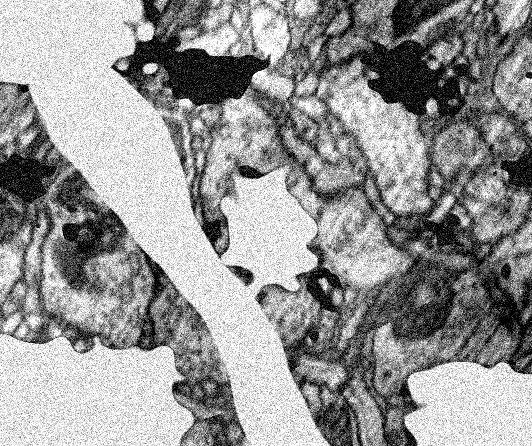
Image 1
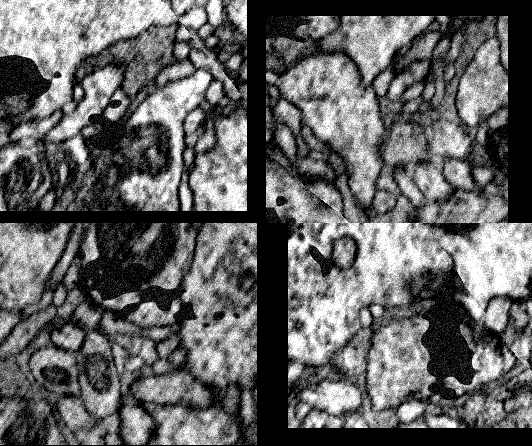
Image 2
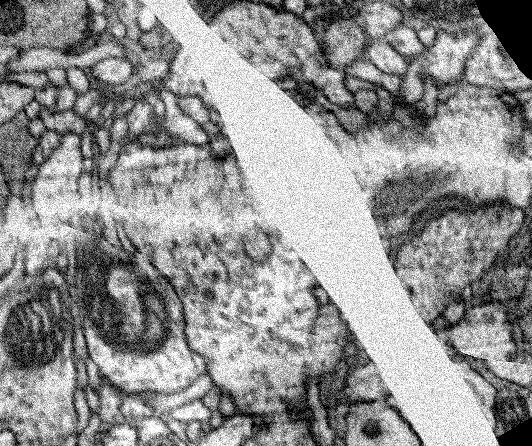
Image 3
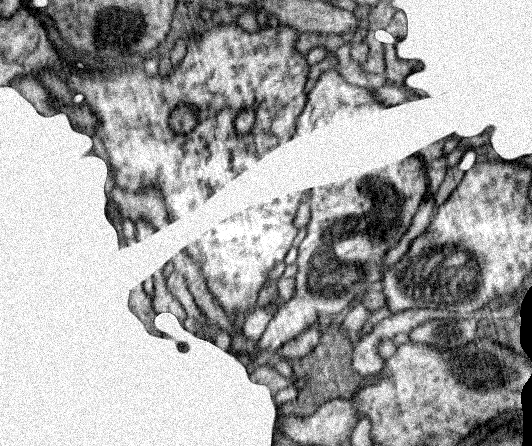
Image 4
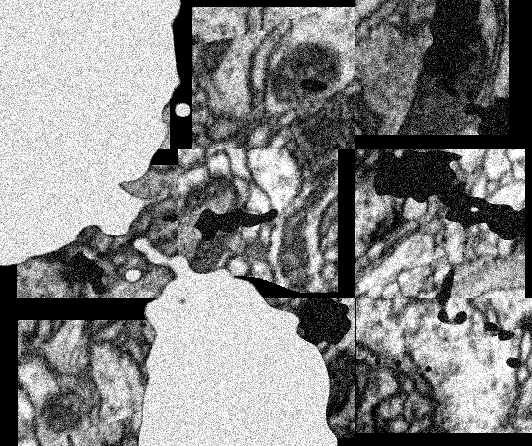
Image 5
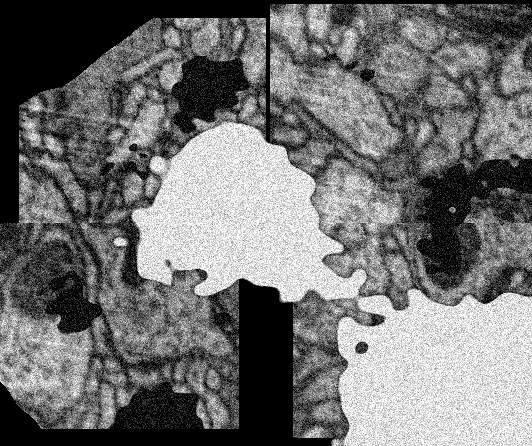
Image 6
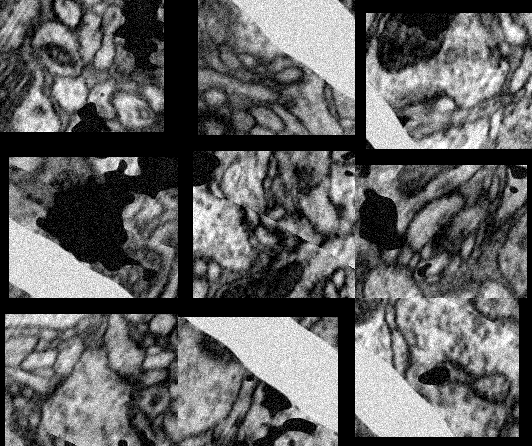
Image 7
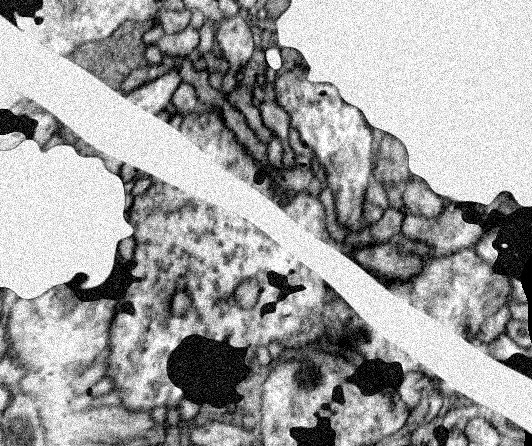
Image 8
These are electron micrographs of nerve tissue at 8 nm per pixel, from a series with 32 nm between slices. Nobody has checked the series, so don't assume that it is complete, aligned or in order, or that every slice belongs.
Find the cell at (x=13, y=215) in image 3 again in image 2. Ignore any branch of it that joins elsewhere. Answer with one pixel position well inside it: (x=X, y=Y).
(x=99, y=86)

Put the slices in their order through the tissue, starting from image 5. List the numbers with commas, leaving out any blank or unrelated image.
5, 7, 6, 1, 4, 8, 2, 3

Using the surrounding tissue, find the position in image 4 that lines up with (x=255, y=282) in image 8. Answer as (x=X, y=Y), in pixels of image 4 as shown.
(x=170, y=132)

